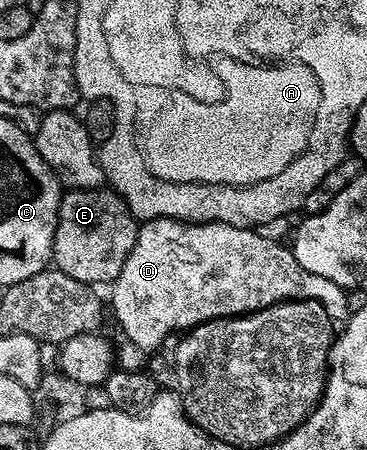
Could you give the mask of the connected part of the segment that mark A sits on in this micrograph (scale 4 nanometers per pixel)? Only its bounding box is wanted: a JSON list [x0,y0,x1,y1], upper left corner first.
[140,60,320,186]

